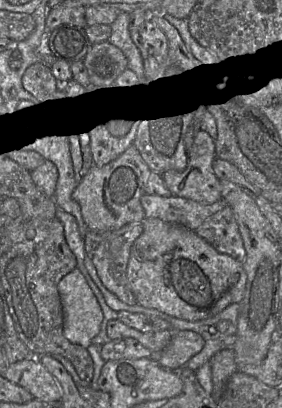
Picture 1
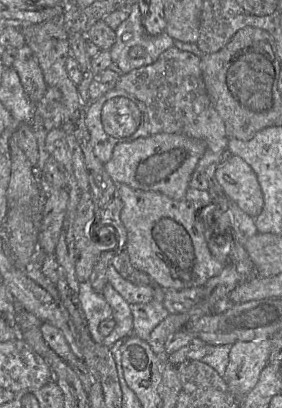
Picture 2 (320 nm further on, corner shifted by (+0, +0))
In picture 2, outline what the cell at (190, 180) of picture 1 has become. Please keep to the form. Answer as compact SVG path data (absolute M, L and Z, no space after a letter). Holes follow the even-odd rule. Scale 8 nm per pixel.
M229 155L215 172L225 195L248 216L257 217L264 205L263 193L252 168L240 157Z

